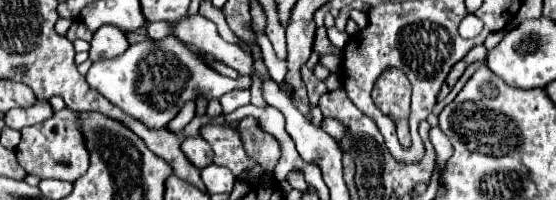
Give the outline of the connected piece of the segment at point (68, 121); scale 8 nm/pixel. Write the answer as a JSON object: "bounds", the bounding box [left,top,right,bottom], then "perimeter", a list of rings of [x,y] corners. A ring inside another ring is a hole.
{"bounds":[16,110,88,182],"perimeter":[[[60,110],[52,118],[28,126],[20,130],[22,140],[16,146],[18,162],[20,166],[38,178],[56,178],[56,180],[68,180],[74,182],[88,170],[88,150],[84,146],[84,140],[80,132],[76,130],[76,112],[74,110]]]}

